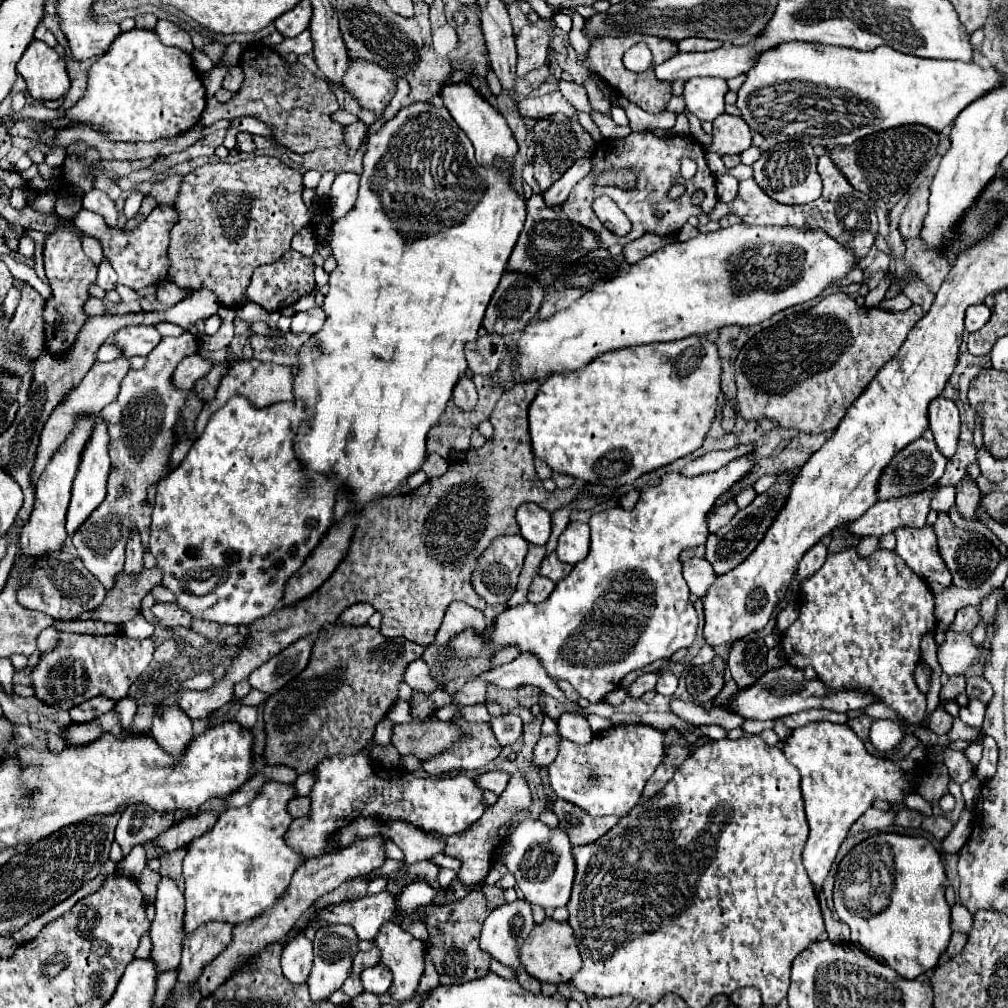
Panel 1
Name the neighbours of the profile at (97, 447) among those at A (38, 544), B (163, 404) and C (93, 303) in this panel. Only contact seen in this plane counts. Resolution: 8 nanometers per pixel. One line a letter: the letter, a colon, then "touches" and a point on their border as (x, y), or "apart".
A: touches (74, 477)
B: touches (107, 478)
C: apart

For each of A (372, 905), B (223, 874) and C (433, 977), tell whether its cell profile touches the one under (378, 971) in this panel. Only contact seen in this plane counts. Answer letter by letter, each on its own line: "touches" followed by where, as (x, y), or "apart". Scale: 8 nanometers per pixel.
A: apart
B: apart
C: apart

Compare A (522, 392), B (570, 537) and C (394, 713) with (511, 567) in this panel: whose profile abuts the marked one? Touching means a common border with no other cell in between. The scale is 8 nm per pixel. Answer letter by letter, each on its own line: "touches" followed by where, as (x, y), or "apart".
A: touches (477, 562)
B: apart
C: apart

